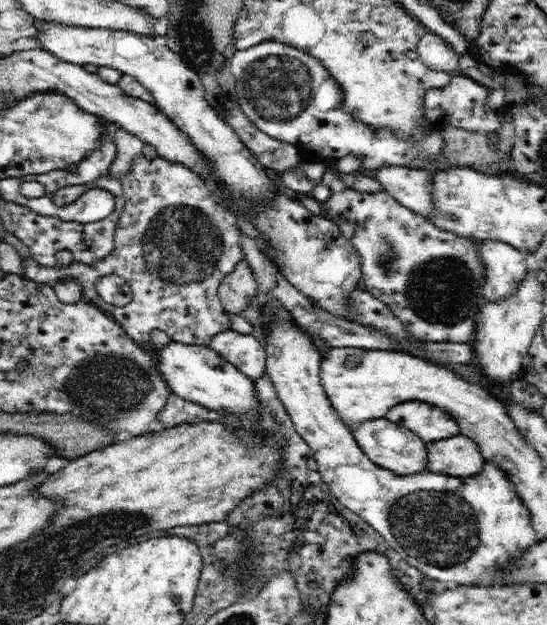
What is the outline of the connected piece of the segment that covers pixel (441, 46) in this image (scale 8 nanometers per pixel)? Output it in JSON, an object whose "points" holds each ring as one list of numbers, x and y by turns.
{"points":[[427,31,420,37,417,44,417,55,430,69,459,74,457,67,460,56,451,43,434,32]]}

